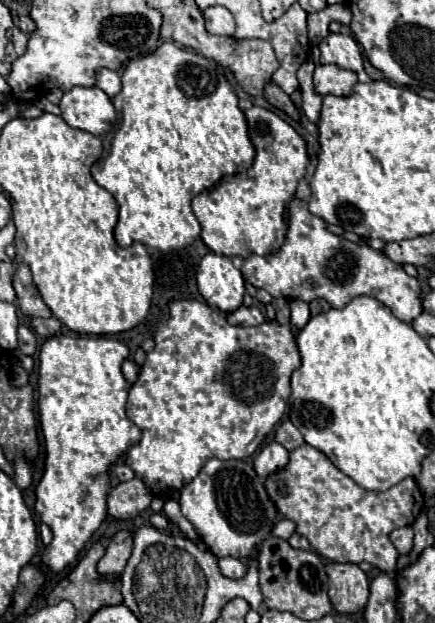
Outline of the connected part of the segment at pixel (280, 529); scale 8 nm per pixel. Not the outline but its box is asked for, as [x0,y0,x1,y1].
[271,521,295,539]

